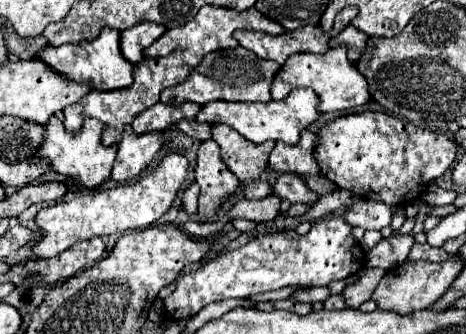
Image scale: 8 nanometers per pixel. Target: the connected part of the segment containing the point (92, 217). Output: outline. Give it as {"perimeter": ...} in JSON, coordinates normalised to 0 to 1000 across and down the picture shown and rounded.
{"perimeter":[[[386,458],[356,464],[318,524],[300,530],[288,548],[266,548],[219,578],[167,584],[146,608],[107,614],[82,632],[77,674],[86,680],[86,710],[69,734],[69,757],[90,775],[120,769],[167,722],[193,716],[202,704],[245,704],[279,686],[305,686],[339,662],[369,614],[395,530],[403,512],[403,476]]]}

